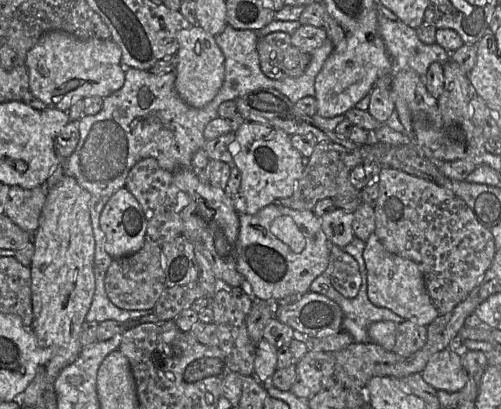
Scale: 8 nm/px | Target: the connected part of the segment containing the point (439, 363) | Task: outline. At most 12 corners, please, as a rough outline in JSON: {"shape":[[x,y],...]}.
{"shape":[[445,349],[421,372],[436,390],[459,392],[467,382],[462,357]]}

